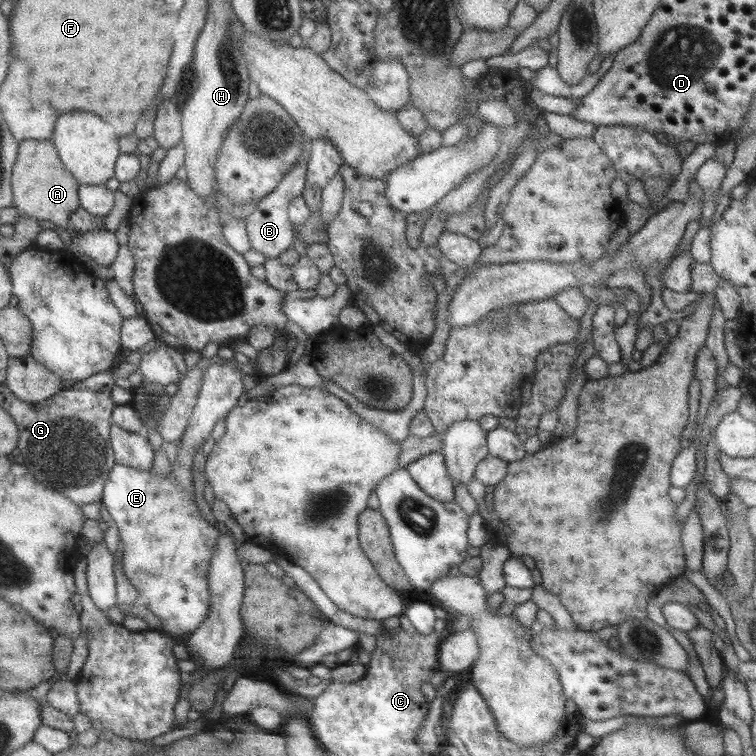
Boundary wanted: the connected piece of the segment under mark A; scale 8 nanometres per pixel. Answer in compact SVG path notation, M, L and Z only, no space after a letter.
M25 140L18 143L15 162L12 166L10 188L12 189L12 206L31 218L49 220L56 226L68 227L69 214L79 208L79 184L65 170L57 150L51 140Z

